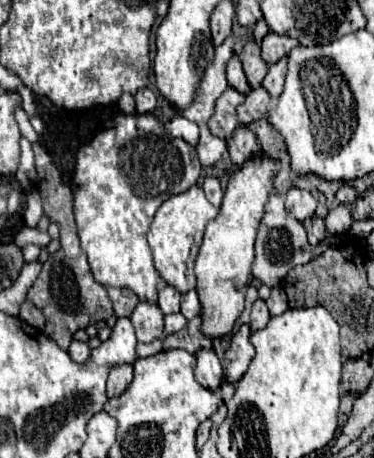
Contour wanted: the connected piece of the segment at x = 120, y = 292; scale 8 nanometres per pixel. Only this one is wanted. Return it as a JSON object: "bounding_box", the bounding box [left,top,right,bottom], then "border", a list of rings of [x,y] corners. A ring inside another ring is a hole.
{"bounding_box":[109,287,139,317],"border":[[[109,287],[109,299],[113,303],[113,309],[115,309],[115,315],[117,317],[131,317],[133,315],[133,309],[137,307],[139,299],[133,291],[129,289],[121,289],[121,287]]]}

